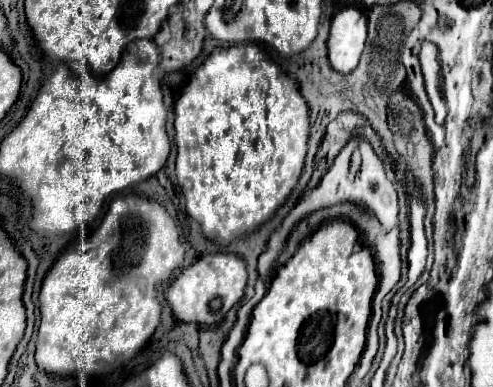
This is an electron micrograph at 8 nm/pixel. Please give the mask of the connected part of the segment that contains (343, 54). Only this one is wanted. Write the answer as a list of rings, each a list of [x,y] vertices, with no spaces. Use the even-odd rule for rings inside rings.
[[[357,7],[341,9],[331,21],[327,39],[329,63],[339,73],[351,73],[361,57],[367,39],[367,17]]]

